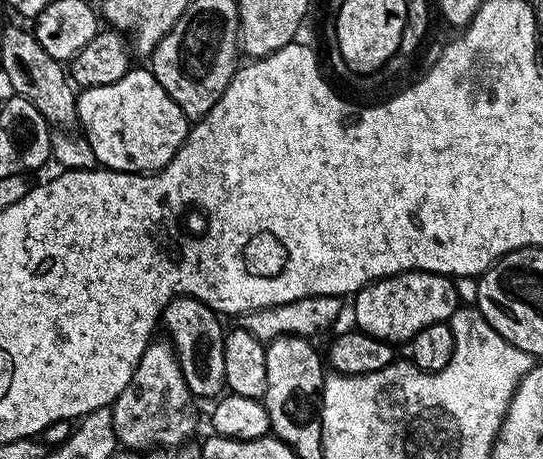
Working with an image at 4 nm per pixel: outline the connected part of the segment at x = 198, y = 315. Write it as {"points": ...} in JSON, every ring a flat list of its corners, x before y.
{"points":[[176,297,164,308,162,329,165,329,167,340,176,353,178,363,182,367,182,379,186,379,186,387,192,392,193,398,212,397,216,399,225,392,224,362,225,326,220,326,221,314,196,297]]}

